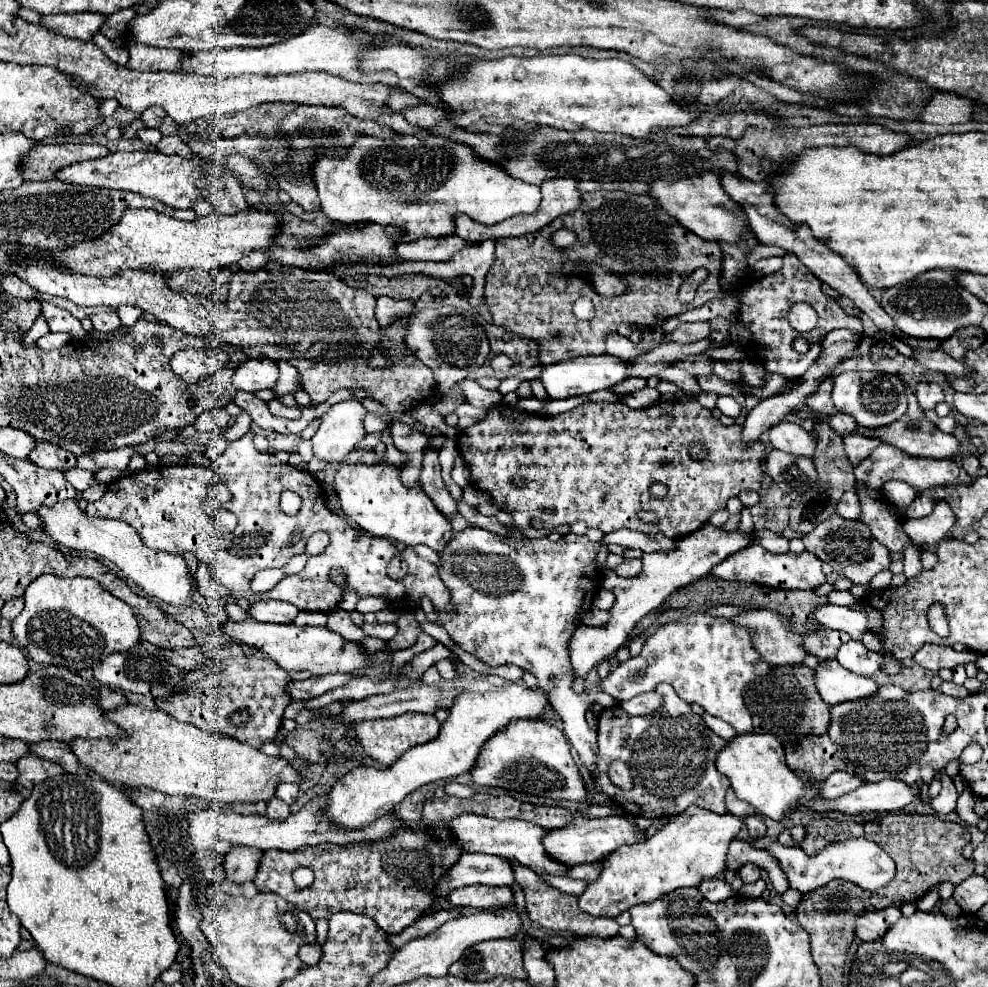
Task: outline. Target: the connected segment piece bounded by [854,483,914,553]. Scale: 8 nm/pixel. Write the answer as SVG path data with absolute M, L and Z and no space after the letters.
M856 483L854 491L862 505L860 521L870 527L872 535L882 545L886 545L892 553L900 553L908 545L914 545L912 539L904 531L906 519L896 513L894 505L884 497L884 493L880 489L874 491L872 487L868 487L864 483Z

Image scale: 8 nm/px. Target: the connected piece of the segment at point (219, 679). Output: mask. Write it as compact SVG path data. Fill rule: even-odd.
M236 657L236 659L222 659L222 661L206 661L206 665L204 665L204 669L198 669L198 671L190 671L188 673L188 693L180 693L180 697L172 697L172 701L156 701L158 703L158 709L162 709L162 711L166 711L166 713L170 713L176 721L184 721L184 723L192 723L192 725L196 725L196 727L200 727L200 729L204 731L210 731L210 723L212 721L216 721L216 717L220 715L220 713L234 713L234 711L250 711L250 713L264 713L264 709L268 709L268 699L274 699L274 701L280 701L284 695L288 697L288 704L291 701L291 697L288 695L286 691L286 687L293 683L289 673L286 673L284 669L280 669L272 659L256 659L256 657Z

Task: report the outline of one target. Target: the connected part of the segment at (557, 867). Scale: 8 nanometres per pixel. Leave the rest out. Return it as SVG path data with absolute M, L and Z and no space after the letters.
M460 815L460 817L452 819L448 827L450 827L452 835L456 839L460 839L462 849L468 853L490 853L490 855L508 857L508 859L514 859L514 861L530 867L538 875L566 877L566 873L568 873L568 865L562 865L560 861L552 859L546 853L542 839L548 831L544 831L544 827L540 827L536 823L522 821L522 819L492 819L492 817L482 817L482 815Z

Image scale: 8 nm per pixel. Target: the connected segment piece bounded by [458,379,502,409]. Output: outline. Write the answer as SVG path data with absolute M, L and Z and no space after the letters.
M464 379L458 383L458 389L462 391L462 395L466 397L466 401L474 407L480 407L480 409L490 409L492 405L498 405L502 395L498 391L488 391L488 389L482 389L476 381L472 379Z

